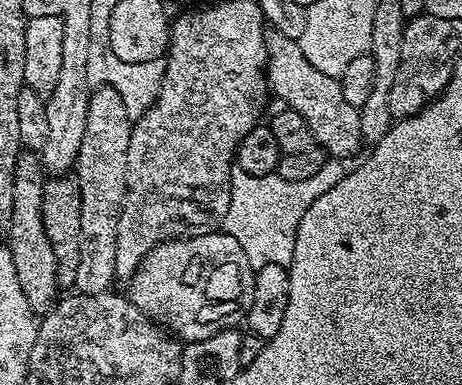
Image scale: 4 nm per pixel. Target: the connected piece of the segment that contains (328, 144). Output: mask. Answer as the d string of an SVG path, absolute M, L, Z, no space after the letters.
M274 31L267 35L267 83L272 94L283 100L288 109L297 111L309 123L316 145L320 145L331 159L348 159L365 145L361 135L359 110L349 107L345 95L341 95L338 77L317 71L301 51L298 41Z

